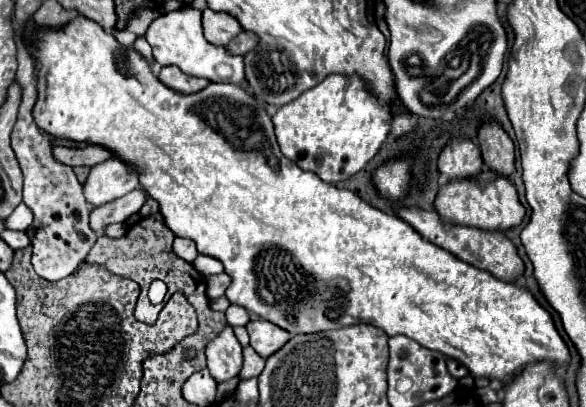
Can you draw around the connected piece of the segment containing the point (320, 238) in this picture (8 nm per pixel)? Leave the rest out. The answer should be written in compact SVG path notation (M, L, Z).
M76 17L76 21L70 21L68 25L64 25L60 29L38 29L38 33L32 25L32 27L28 27L26 35L36 47L32 51L32 57L40 65L38 83L42 83L42 87L44 87L44 71L46 71L44 99L38 99L34 105L36 125L58 139L100 143L100 145L112 149L126 163L134 165L140 171L142 189L152 199L156 199L160 203L160 213L164 215L164 223L174 231L174 235L188 237L188 239L196 241L198 253L216 257L224 263L224 271L232 277L232 289L226 291L226 297L230 299L230 303L246 307L248 311L260 315L262 319L266 319L270 323L276 323L278 327L286 329L292 335L318 333L318 331L326 331L326 329L342 329L348 325L356 325L358 321L370 323L370 325L386 331L388 335L406 335L432 351L438 351L450 359L456 359L460 365L464 365L470 371L472 377L476 377L476 379L486 377L488 381L498 381L500 387L506 387L528 365L546 361L554 369L564 369L570 363L568 347L562 341L560 333L556 331L552 315L534 299L534 295L530 293L528 287L520 287L516 283L504 283L504 281L496 279L494 275L490 275L488 271L480 271L480 269L460 261L446 249L432 245L430 241L420 237L420 233L416 233L416 229L412 229L400 217L384 213L384 211L368 205L366 201L362 201L358 195L354 195L348 189L338 189L330 183L324 183L316 173L304 171L296 163L292 163L292 167L290 167L290 159L284 157L278 149L272 121L264 109L264 103L258 103L240 85L210 83L206 89L192 93L192 95L176 93L176 91L164 87L156 79L156 75L150 71L150 65L146 63L146 59L142 55L138 55L130 47L120 45L110 31L104 31L96 21L84 19L84 17Z

